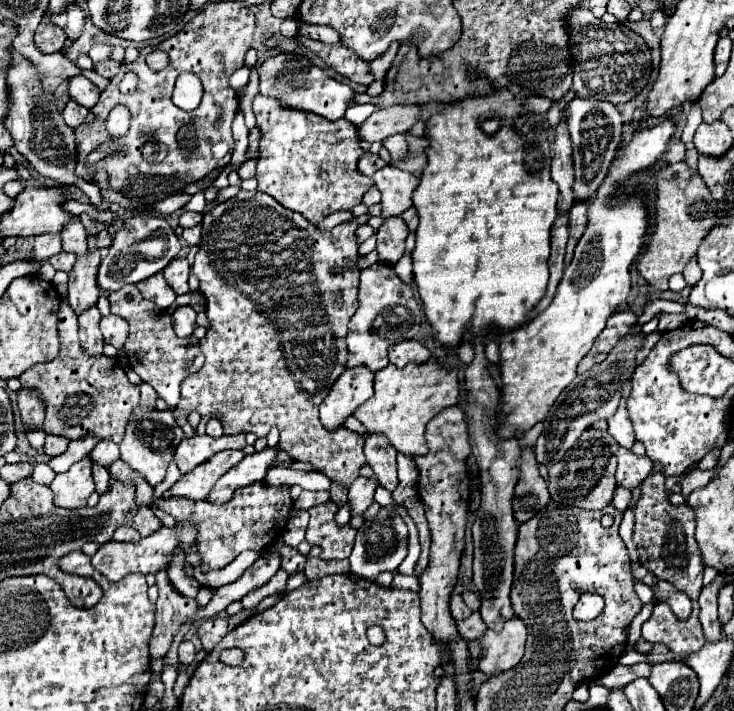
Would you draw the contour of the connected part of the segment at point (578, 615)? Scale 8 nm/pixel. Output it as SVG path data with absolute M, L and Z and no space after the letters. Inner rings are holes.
M588 592L586 596L580 596L578 604L574 606L574 618L576 620L586 620L586 622L594 620L602 612L602 608L604 608L602 596Z

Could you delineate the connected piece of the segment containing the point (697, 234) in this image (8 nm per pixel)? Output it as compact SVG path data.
M686 162L670 164L660 170L656 176L656 192L656 228L646 252L638 260L638 272L652 288L668 290L668 278L676 272L682 272L684 266L696 258L698 246L714 228L718 204L714 204L704 180Z

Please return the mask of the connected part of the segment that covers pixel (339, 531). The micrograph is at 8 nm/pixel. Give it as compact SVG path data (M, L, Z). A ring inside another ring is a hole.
M328 500L324 504L312 506L308 512L310 512L310 524L306 540L322 548L320 558L324 560L348 558L352 552L356 530L350 528L348 524L346 526L336 524L334 514L338 512L338 506L332 500Z

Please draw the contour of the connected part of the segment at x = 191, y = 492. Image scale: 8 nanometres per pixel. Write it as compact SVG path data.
M222 450L214 454L210 460L206 460L206 464L200 464L190 474L184 474L172 486L172 494L184 496L190 500L204 500L214 488L214 484L242 458L244 458L242 450Z

